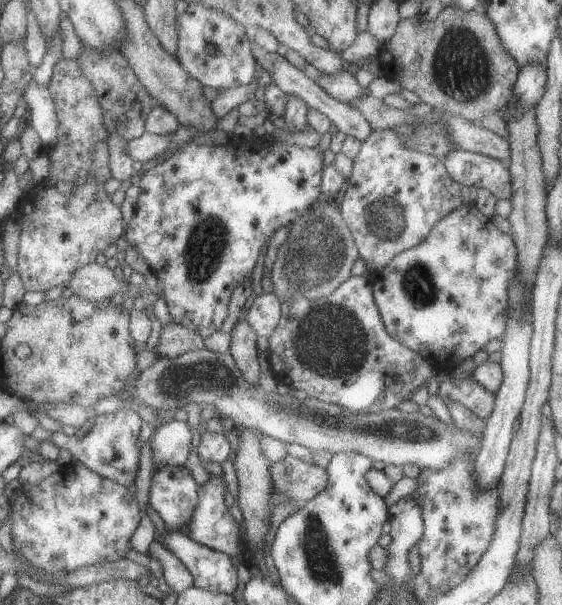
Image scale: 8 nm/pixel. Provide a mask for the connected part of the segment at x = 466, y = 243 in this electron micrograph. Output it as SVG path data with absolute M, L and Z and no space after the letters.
M465 201L461 204L457 210L451 214L442 218L429 233L429 236L421 244L400 252L389 261L389 264L385 265L385 268L376 270L370 275L371 285L374 290L374 299L379 307L383 324L386 326L389 336L392 336L395 340L398 340L405 348L410 348L415 352L418 352L423 358L432 361L434 364L440 366L450 358L465 358L473 357L477 354L488 342L493 338L501 339L505 334L505 326L507 326L507 310L509 310L509 304L507 304L509 298L509 286L511 282L515 280L515 272L517 272L518 250L516 249L515 242L511 234L507 234L501 231L492 219L487 218L484 214L479 212L479 209L473 202Z

